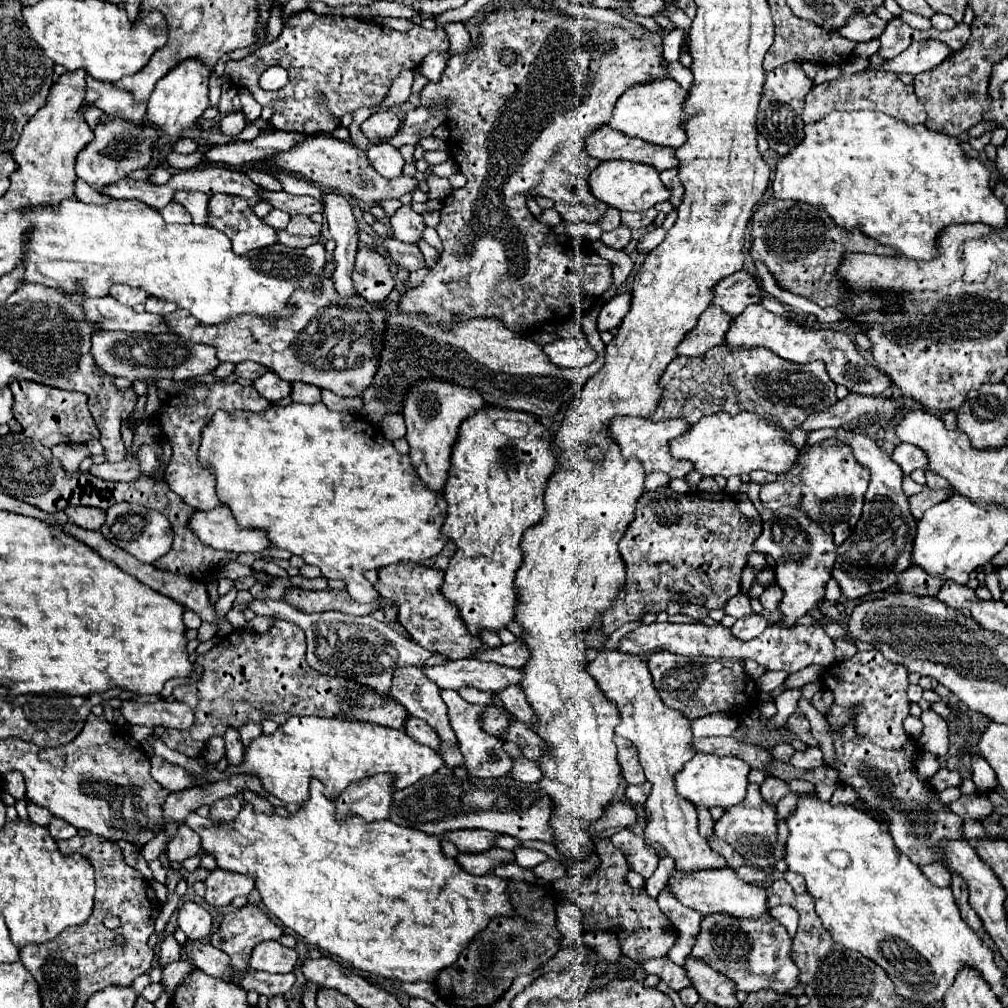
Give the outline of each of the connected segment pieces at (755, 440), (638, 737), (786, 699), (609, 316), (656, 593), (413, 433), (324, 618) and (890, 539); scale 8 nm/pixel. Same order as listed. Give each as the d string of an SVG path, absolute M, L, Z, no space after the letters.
M743 411L735 417L729 413L715 413L701 417L699 423L691 425L681 437L669 443L669 451L677 459L687 459L703 477L731 477L741 473L751 473L755 469L785 473L791 469L799 457L799 451L791 441L783 441L783 431L755 413Z
M617 651L605 653L609 657L597 657L589 663L589 673L597 679L605 695L617 705L621 713L621 725L615 733L629 739L639 751L639 763L645 769L647 781L653 785L651 795L645 803L645 837L665 849L669 857L675 859L679 871L691 873L701 869L723 869L727 861L715 853L709 843L697 831L697 809L693 803L683 801L673 785L673 775L693 759L693 721L675 709L665 707L657 689L653 687L653 677L647 669L647 661L633 655L623 655Z
M789 689L785 693L781 693L777 699L775 699L775 705L777 705L777 715L769 721L769 727L779 727L787 721L789 715L793 715L797 711L797 701L801 699L801 689Z
M621 293L621 295L615 295L611 301L607 301L597 317L597 329L599 331L609 331L609 329L615 329L623 317L627 315L629 311L629 305L631 305L631 293Z
M659 487L655 491L645 491L635 507L635 521L629 525L625 537L619 541L619 551L627 567L627 581L619 593L617 613L603 615L603 631L611 635L621 625L643 619L645 607L651 607L651 613L667 609L667 601L673 593L685 593L687 601L703 603L709 609L725 609L727 601L741 591L741 573L747 567L747 555L753 549L753 541L761 533L759 521L749 521L739 509L735 499L721 493L675 493L671 487Z
M427 381L413 385L413 389L407 393L403 417L407 425L407 443L409 443L409 459L415 467L415 473L425 483L427 489L441 493L449 475L451 467L451 451L457 441L459 425L471 417L477 411L483 411L487 403L475 389L465 389L451 383L439 383L439 381Z
M253 601L249 605L257 615L269 615L275 619L293 621L299 625L307 635L307 663L331 677L343 677L343 679L355 679L359 685L365 685L377 695L389 695L389 685L393 679L395 669L401 667L423 667L425 661L433 655L415 641L405 641L403 635L393 631L381 621L375 621L373 617L355 617L339 611L323 611L323 613L301 613L287 605L285 601Z
M837 429L835 439L843 445L849 445L857 463L865 465L871 471L861 519L855 525L853 535L849 535L849 539L841 547L837 547L837 559L833 565L833 577L839 581L841 593L849 599L857 599L867 593L875 593L895 585L897 573L911 565L911 545L917 521L909 513L907 497L901 491L901 467L891 459L891 455L863 433Z

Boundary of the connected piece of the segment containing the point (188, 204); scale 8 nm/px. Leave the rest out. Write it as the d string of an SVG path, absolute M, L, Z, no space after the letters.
M179 191L177 195L173 195L173 199L181 205L185 205L185 209L191 213L195 225L205 225L207 223L209 195L199 193L199 191Z

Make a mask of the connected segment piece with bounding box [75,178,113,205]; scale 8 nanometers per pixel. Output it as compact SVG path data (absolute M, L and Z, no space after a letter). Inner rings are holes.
M79 178L75 181L75 196L84 203L97 205L105 205L113 200L111 197L95 191L85 181Z

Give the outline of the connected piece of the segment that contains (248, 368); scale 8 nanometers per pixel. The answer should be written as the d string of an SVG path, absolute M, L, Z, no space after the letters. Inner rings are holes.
M245 361L245 363L237 363L233 373L237 377L243 377L243 379L255 379L255 377L261 377L267 371L269 369L265 365L259 365L259 363L253 363L253 361Z

